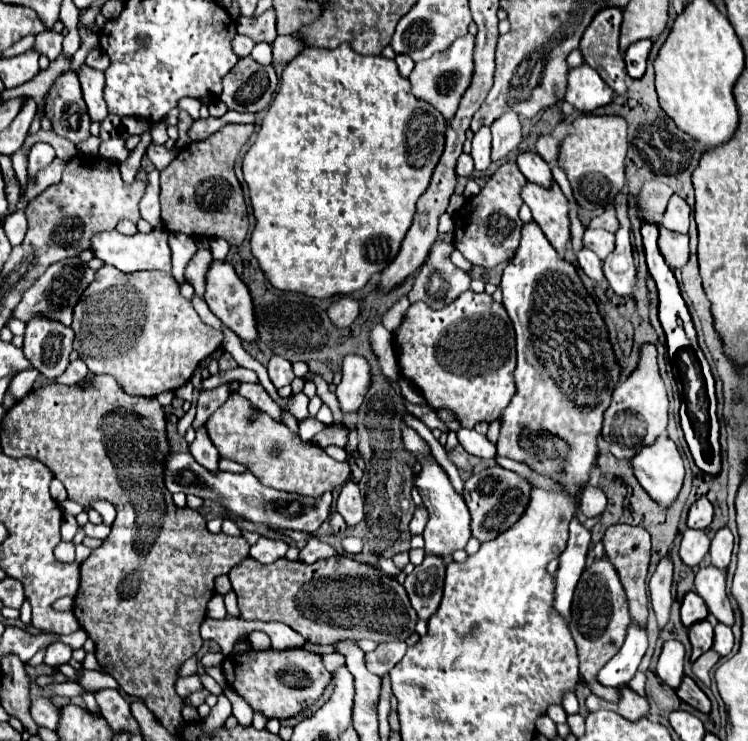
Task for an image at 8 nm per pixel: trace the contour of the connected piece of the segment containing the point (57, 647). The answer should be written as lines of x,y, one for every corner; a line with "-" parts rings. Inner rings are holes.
52,642
46,650
46,658
44,662
48,666
60,666
60,664
66,664
68,660
72,658
72,648
64,642

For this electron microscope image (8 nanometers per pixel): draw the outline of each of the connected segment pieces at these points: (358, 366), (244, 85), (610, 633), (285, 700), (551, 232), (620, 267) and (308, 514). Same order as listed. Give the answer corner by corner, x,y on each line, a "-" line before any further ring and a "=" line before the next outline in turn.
348,354
342,360
342,380
336,388
336,396
340,400
340,410
354,412
366,398
366,392
372,384
370,376
364,376
364,362
358,362
356,354
=
250,56
240,58
232,72
224,76
224,92
220,100
238,112
260,112
268,108
278,86
274,66
262,66
=
604,556
602,560
596,560
586,568
582,574
578,588
574,592
574,602
572,602
572,612
568,618
572,638
578,646
578,660
580,660
580,674
588,682
592,694
606,698
608,702
616,702
620,696
618,688
606,688
596,682
596,674
592,674
592,666
604,666
612,654
620,650
626,638
626,628
630,624
630,614
628,614
628,602
624,588
620,584
620,578
614,570
614,566
608,562
=
304,648
292,650
248,650
248,654
230,654
222,662
226,682
240,694
254,712
262,712
268,720
286,720
300,714
306,706
314,704
324,688
330,684
332,674
324,668
322,656
=
526,182
522,186
522,200
532,210
532,216
548,242
556,252
564,252
570,242
570,220
568,220
568,200
560,186
552,182
550,188
=
620,194
616,198
618,206
618,218
622,222
620,230
616,232
616,248
614,252
604,260
604,276
610,282
612,290
616,294
632,294
632,284
636,282
636,266
634,266
634,258
632,258
632,244
630,244
630,222
628,222
628,200
624,194
=
168,454
164,458
164,486
168,492
184,492
184,494
196,494
200,498
208,498
218,502
222,508
246,518
248,522
262,524
268,528
290,528
290,530
302,530
302,532
316,532
320,524
330,514
332,494
324,494
320,498
308,498
300,494
288,494
280,492
276,488
264,486
252,472
246,474
232,474
232,472
218,472
210,474
204,470
192,454

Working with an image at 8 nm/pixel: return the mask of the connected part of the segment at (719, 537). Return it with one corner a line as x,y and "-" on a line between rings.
720,528
716,532
716,536
712,538
712,546
710,546
710,564
726,570
730,564
730,556
732,556
732,532
728,528

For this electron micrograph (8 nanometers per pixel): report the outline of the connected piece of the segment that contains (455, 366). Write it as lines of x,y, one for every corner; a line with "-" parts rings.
466,290
452,304
442,310
432,310
424,302
410,304
400,326
394,334
396,360
400,376
414,384
434,410
450,410
456,414
464,428
474,428
478,422
494,422
514,396
514,368
516,368
516,342
512,320
502,304
494,302
488,294

